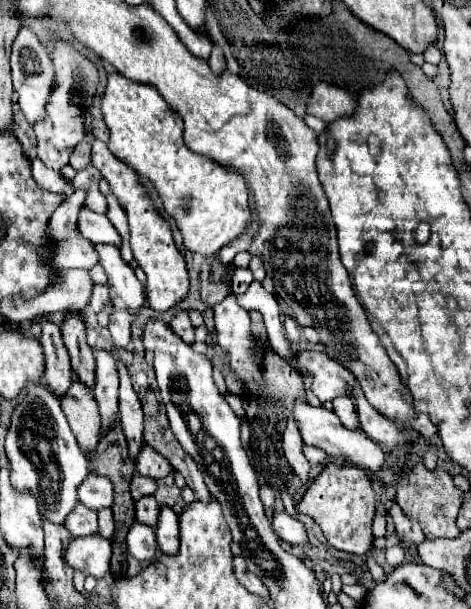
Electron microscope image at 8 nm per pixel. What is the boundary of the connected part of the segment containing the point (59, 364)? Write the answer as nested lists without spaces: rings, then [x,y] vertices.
[[[41,316],[39,324],[41,324],[41,346],[45,352],[43,380],[57,396],[61,396],[63,392],[67,392],[67,388],[71,384],[71,376],[73,376],[73,370],[69,364],[69,354],[63,346],[59,326],[53,324],[47,316]]]

